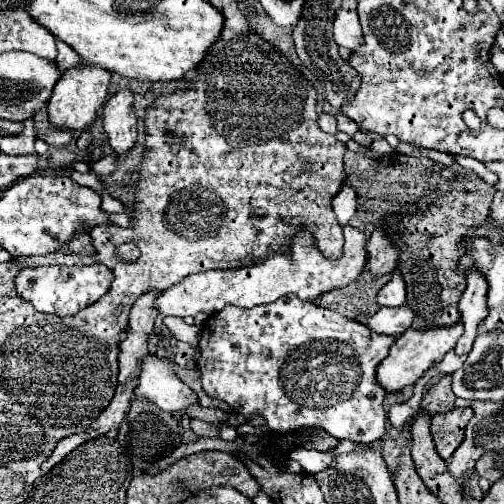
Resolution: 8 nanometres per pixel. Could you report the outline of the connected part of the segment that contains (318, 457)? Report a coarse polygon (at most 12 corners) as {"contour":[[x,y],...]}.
{"contour":[[290,448],[288,458],[300,462],[304,472],[316,474],[330,462],[322,454],[306,448]]}

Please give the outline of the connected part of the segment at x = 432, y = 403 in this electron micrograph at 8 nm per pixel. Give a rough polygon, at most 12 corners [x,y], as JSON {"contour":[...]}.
{"contour":[[452,376],[436,380],[420,400],[424,414],[454,410]]}

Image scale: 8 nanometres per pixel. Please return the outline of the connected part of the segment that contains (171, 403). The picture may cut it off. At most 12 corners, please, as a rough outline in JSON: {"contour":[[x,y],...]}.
{"contour":[[144,356],[134,394],[186,414],[196,394],[172,362]]}

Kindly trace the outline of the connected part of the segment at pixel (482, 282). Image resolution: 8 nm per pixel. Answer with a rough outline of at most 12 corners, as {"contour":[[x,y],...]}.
{"contour":[[468,272],[468,286],[458,302],[464,322],[454,352],[468,354],[478,324],[488,316],[488,280]]}

